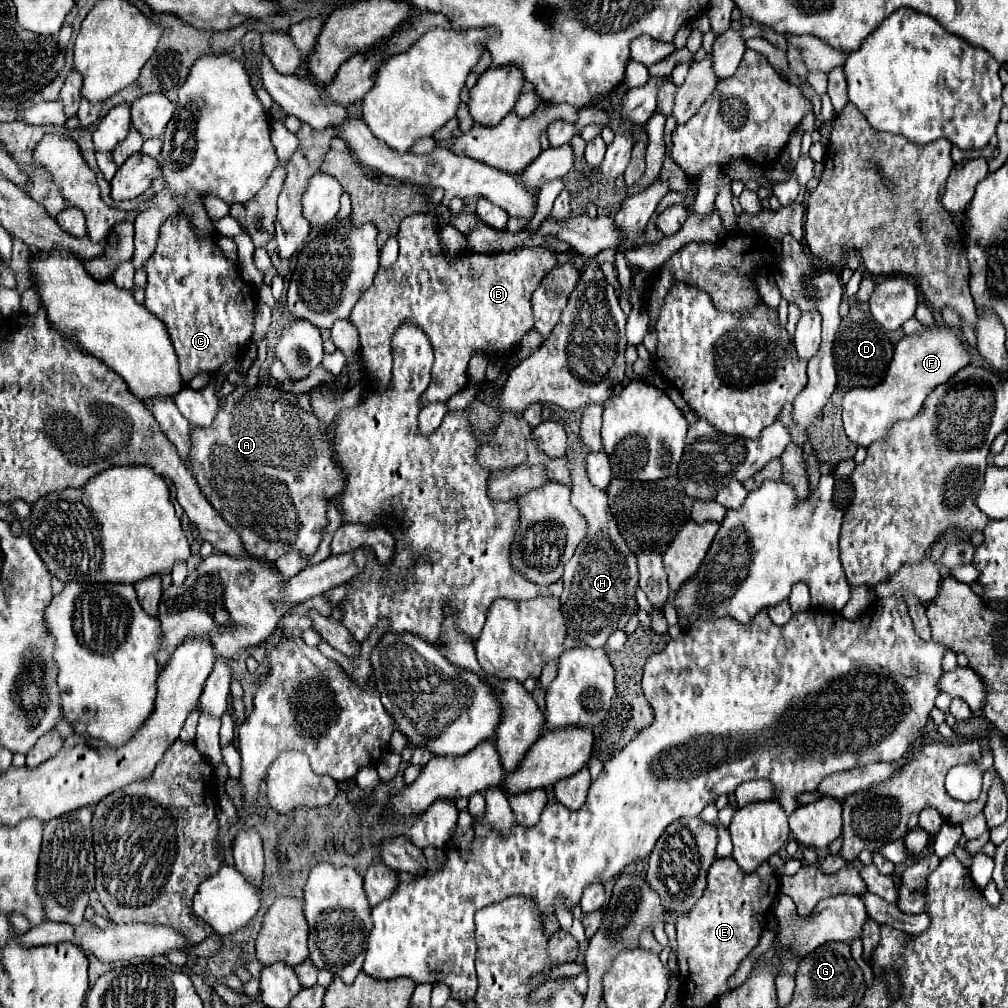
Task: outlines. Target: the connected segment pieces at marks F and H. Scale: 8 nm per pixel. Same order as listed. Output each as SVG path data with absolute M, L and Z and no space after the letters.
M937 324L925 326L921 334L903 336L895 346L893 362L887 370L885 380L873 390L855 390L843 396L843 428L845 434L855 440L855 444L871 444L885 436L887 428L899 418L915 416L925 398L933 392L935 386L947 382L961 368L971 364L971 354L965 350L963 342L949 328Z
M577 436L577 442L573 444L573 456L569 456L573 488L571 502L587 520L587 536L579 542L575 556L565 566L563 594L559 602L567 624L567 636L581 640L591 648L603 648L615 630L625 628L629 616L637 608L635 588L639 570L635 554L617 530L617 522L607 504L607 494L597 490L587 480L587 452L589 450L581 442L581 436Z

